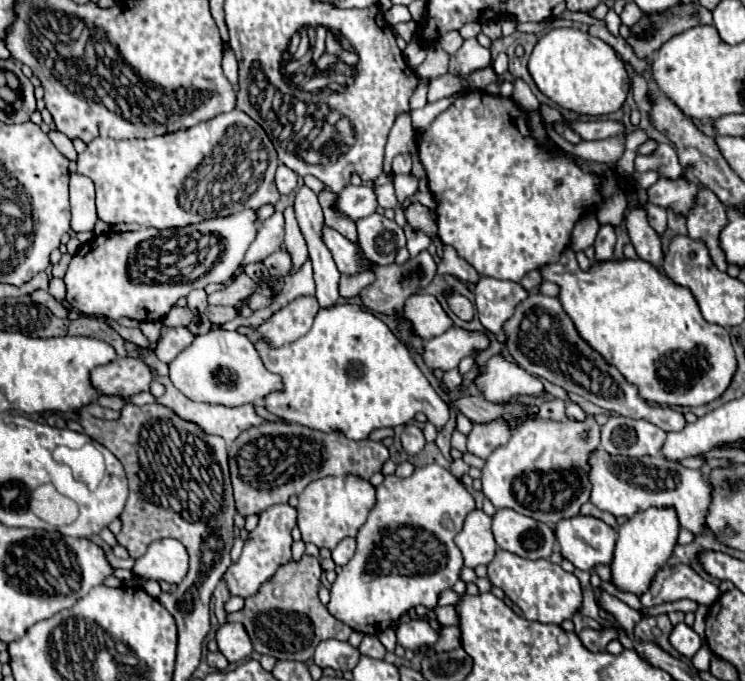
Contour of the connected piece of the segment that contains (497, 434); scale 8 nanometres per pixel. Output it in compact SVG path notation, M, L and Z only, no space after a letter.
M498 417L498 421L488 421L474 425L468 435L468 453L486 459L498 445L504 445L512 437L512 425Z

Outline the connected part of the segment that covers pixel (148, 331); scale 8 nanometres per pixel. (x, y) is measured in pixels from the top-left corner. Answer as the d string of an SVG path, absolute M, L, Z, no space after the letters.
M142 321L142 323L140 323L140 329L142 329L142 333L150 339L150 343L156 345L156 341L158 341L158 337L160 337L160 323L158 323L158 321Z

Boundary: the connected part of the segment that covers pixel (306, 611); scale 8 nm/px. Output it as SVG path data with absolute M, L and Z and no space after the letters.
M304 555L300 563L290 561L288 565L282 565L254 597L246 599L242 611L228 615L228 621L240 621L246 627L252 645L260 655L306 663L314 655L320 641L348 641L352 633L348 625L342 625L342 621L330 615L330 611L320 603L320 577L322 565L316 557Z

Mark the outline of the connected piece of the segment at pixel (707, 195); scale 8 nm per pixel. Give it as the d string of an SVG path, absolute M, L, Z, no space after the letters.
M700 187L696 203L686 215L686 227L692 239L706 241L710 255L714 259L714 265L720 271L728 269L726 255L720 247L720 233L726 227L726 221L728 217L726 217L726 207L722 205L722 201L708 187Z

